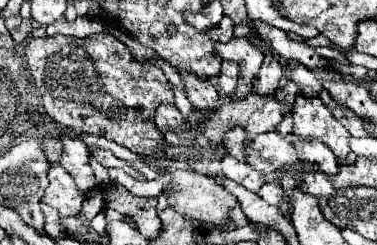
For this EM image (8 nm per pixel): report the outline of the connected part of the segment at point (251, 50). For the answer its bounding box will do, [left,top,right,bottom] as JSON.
[217,38,263,100]

